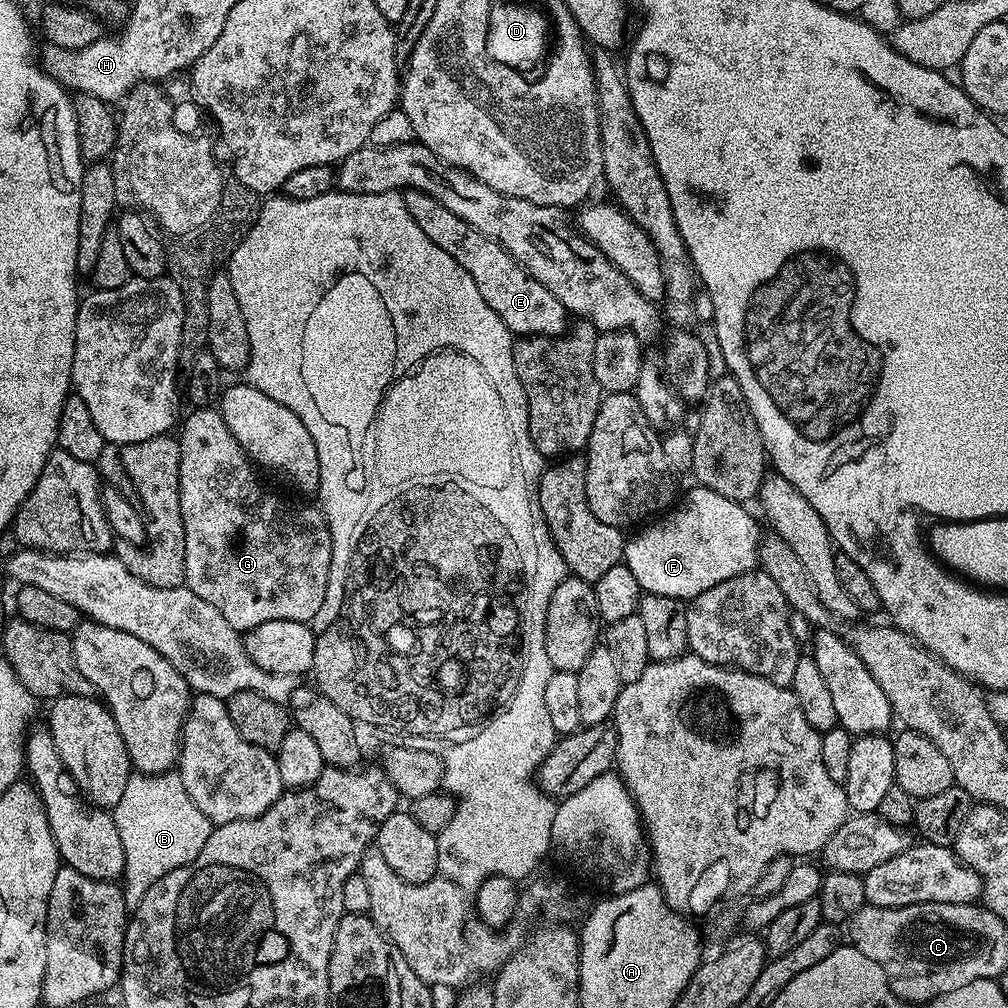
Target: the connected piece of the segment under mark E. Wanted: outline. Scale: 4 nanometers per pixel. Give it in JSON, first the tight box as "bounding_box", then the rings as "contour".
{"bounding_box":[404,192,570,337],"contour":[[[404,192],[406,210],[410,210],[414,222],[426,230],[426,238],[442,246],[442,250],[446,250],[446,254],[450,254],[450,258],[454,258],[454,262],[458,262],[458,266],[462,266],[462,270],[474,278],[482,298],[486,298],[486,306],[490,306],[490,310],[494,310],[494,314],[498,314],[498,318],[502,318],[502,322],[506,322],[517,337],[562,335],[570,324],[570,314],[562,302],[558,302],[558,298],[554,298],[554,294],[550,294],[542,282],[535,280],[498,241],[474,230],[470,222],[458,218],[458,214],[446,210],[446,206],[440,208],[442,202],[434,197],[424,200],[427,194],[423,192],[420,196],[409,196]]]}

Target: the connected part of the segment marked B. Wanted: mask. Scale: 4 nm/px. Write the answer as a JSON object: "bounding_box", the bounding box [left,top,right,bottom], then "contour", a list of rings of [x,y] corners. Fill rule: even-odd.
{"bounding_box":[112,771,213,906],"contour":[[[179,771],[160,772],[157,776],[133,774],[126,782],[126,791],[112,812],[122,840],[124,903],[134,906],[142,902],[146,890],[170,870],[178,870],[198,858],[206,838],[210,838],[213,823],[191,801]]]}

